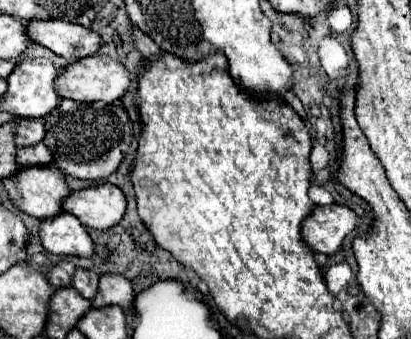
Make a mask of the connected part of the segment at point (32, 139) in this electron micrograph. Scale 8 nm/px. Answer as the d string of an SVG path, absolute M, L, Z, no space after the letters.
M24 119L24 123L20 123L20 131L16 131L16 145L18 147L28 147L28 145L36 145L44 139L46 129L38 119Z

